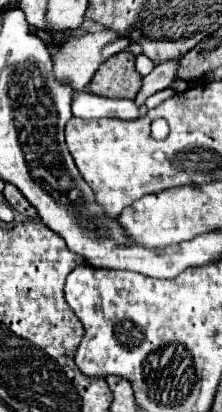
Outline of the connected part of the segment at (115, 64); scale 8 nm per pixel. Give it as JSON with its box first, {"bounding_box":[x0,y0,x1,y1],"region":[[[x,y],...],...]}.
{"bounding_box":[86,51,142,99],"region":[[[122,51],[110,57],[106,63],[102,63],[86,89],[102,97],[134,99],[142,87],[142,75],[136,71],[134,61],[136,55],[130,51]]]}

